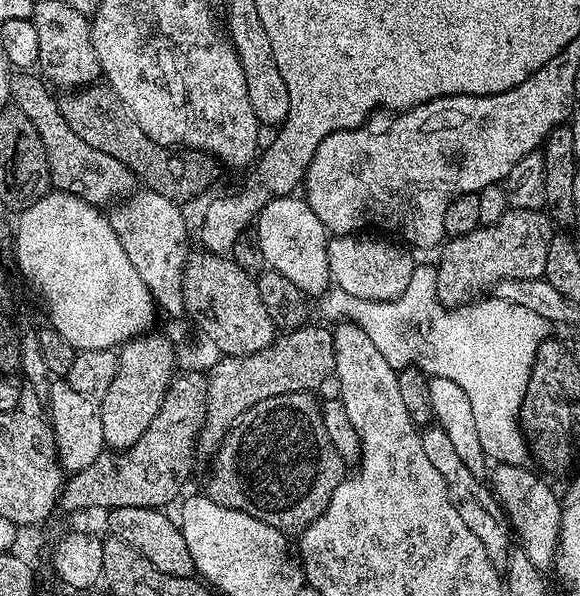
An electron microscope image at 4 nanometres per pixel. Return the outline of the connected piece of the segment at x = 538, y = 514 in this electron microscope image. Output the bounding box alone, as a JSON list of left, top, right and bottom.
[492,464,561,571]

